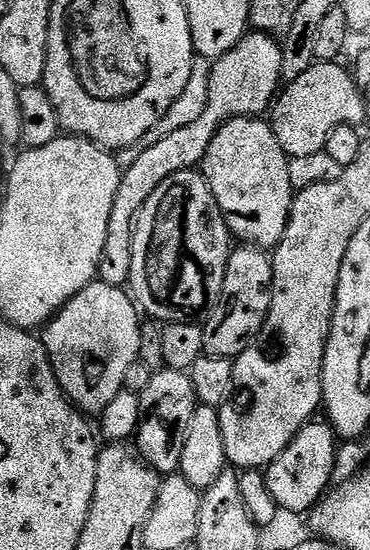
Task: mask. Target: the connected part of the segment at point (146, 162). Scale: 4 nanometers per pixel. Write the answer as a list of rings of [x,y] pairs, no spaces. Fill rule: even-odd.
[[[248,32],[232,50],[225,52],[225,56],[212,61],[211,75],[209,76],[209,104],[205,108],[205,113],[195,123],[187,125],[186,128],[180,128],[177,132],[169,132],[169,136],[165,136],[165,140],[157,140],[157,144],[153,144],[153,148],[141,152],[141,156],[134,162],[133,168],[122,171],[117,196],[113,196],[113,212],[109,216],[109,232],[105,232],[105,248],[103,249],[103,259],[99,261],[98,281],[110,286],[121,287],[126,287],[130,283],[131,269],[133,268],[135,219],[138,218],[144,204],[149,200],[149,196],[153,196],[153,192],[159,185],[165,180],[169,180],[169,176],[173,176],[177,172],[196,169],[202,163],[213,136],[226,122],[244,116],[263,116],[270,111],[281,90],[282,51],[282,45],[272,35]]]

